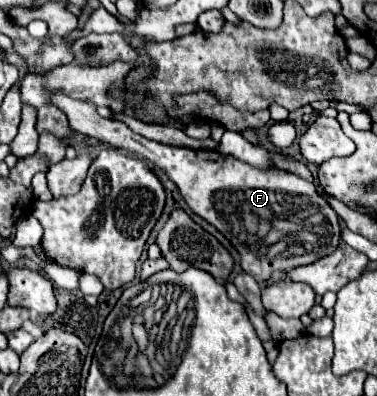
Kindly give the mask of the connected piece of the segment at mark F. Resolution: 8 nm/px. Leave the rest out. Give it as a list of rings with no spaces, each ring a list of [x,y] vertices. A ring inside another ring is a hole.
[[[57,92],[51,102],[67,114],[71,128],[107,142],[113,148],[137,154],[165,170],[165,174],[177,184],[189,208],[231,240],[241,254],[243,270],[259,284],[263,284],[273,272],[287,272],[333,254],[341,242],[337,212],[315,192],[307,180],[291,172],[261,172],[215,150],[191,150],[147,140],[119,120],[101,118],[93,102],[73,100],[61,92]],[[267,234],[281,236],[277,240],[269,238],[267,242]]]

